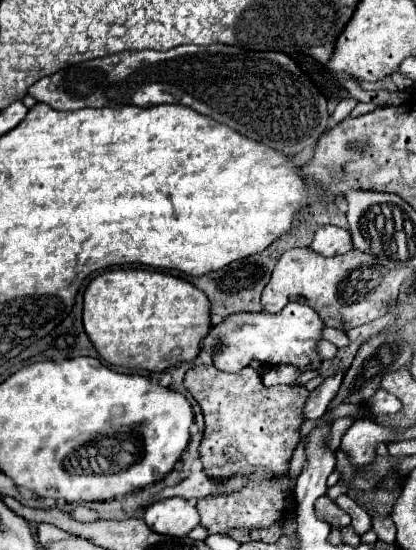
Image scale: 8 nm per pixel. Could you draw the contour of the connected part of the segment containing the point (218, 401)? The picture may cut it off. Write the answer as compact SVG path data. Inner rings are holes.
M196 365L184 377L184 387L192 393L204 413L204 439L200 459L206 477L214 483L226 483L236 475L250 475L252 467L262 467L268 475L264 483L250 483L232 493L214 493L198 499L196 507L208 533L226 533L230 529L269 527L287 515L295 516L295 483L288 477L292 451L300 443L298 427L302 425L302 407L306 387L278 385L264 387L252 367L240 373L224 373L214 365Z

